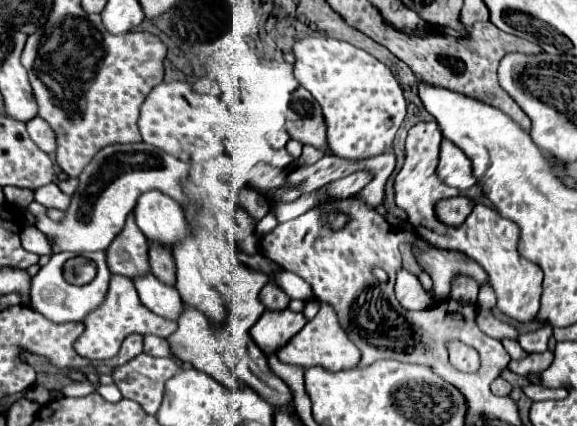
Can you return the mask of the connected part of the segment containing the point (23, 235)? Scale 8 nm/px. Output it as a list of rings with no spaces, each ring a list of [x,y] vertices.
[[[34,225],[25,226],[20,232],[21,244],[25,250],[39,256],[52,255],[52,248],[45,235]]]

